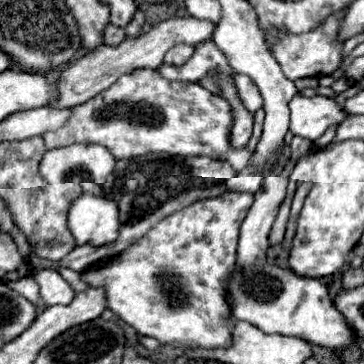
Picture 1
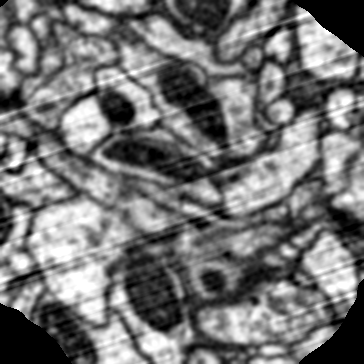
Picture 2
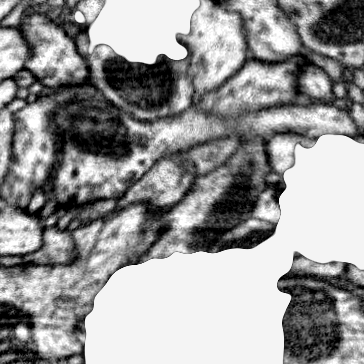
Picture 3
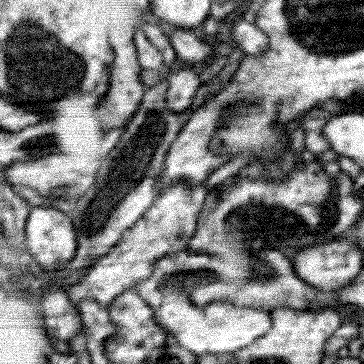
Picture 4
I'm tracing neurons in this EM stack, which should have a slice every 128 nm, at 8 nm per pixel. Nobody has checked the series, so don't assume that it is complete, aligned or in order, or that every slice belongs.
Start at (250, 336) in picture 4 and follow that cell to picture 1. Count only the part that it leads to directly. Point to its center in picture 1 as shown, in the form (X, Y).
(169, 286)

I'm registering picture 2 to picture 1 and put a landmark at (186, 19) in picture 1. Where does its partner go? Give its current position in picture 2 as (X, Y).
(313, 91)

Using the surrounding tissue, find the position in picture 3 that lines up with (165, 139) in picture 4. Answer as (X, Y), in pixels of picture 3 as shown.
(186, 231)

